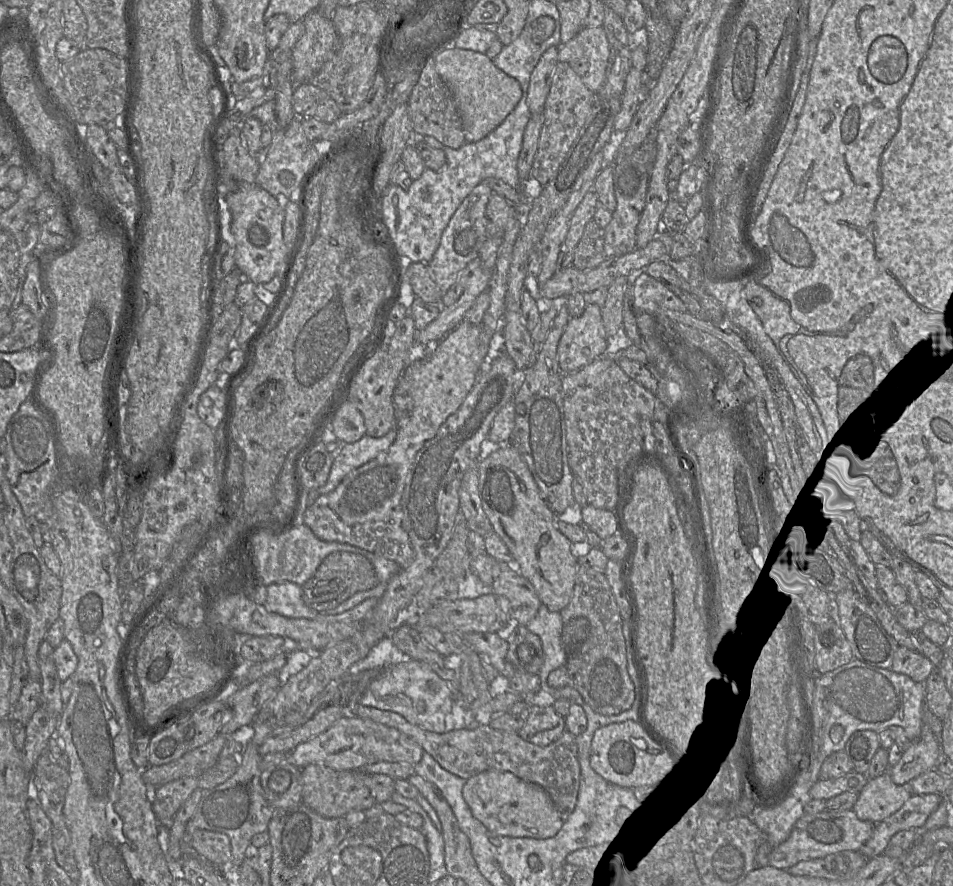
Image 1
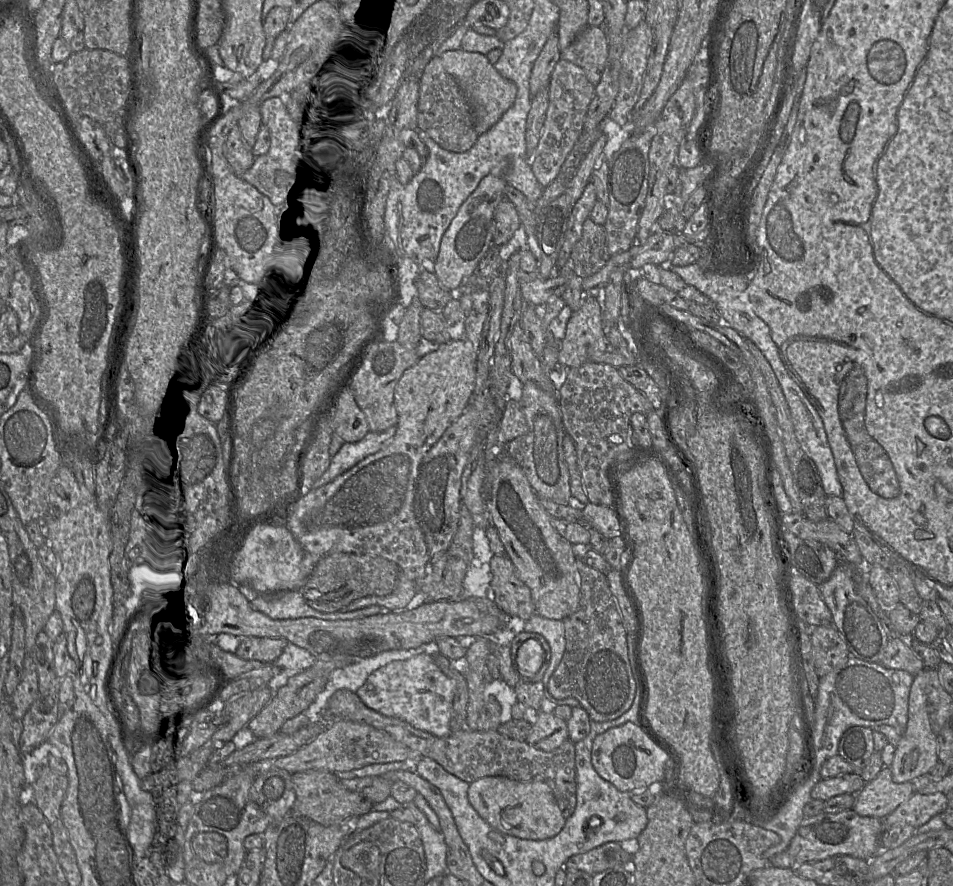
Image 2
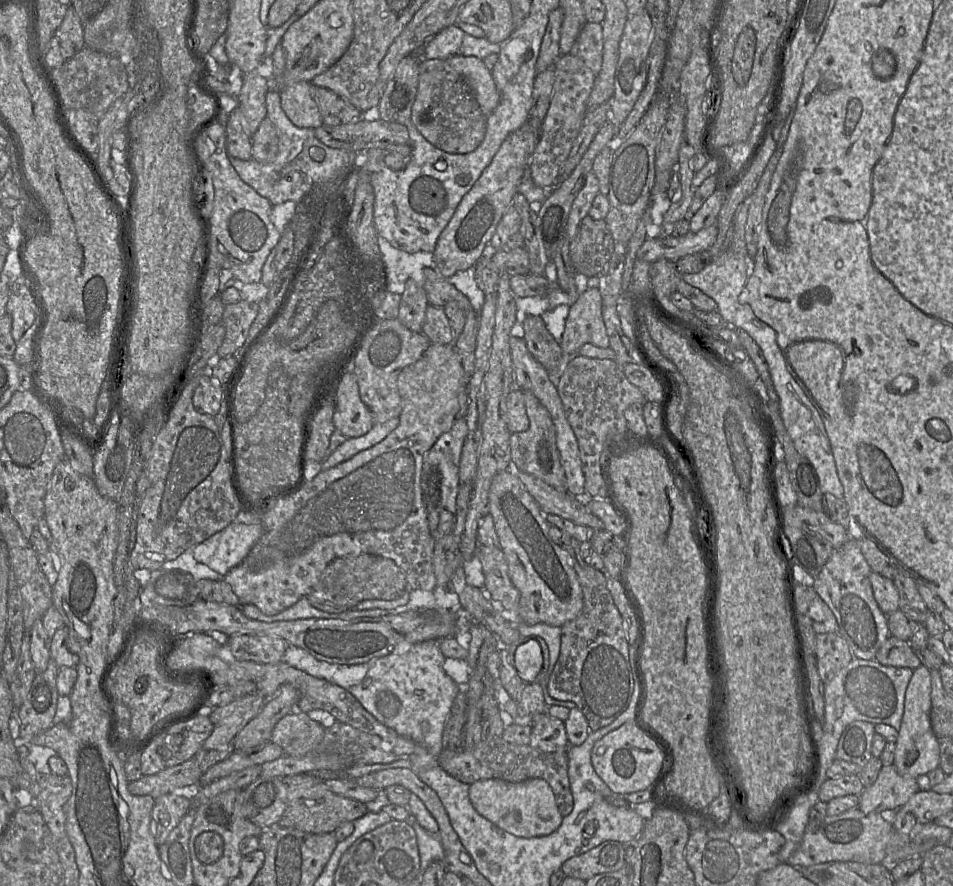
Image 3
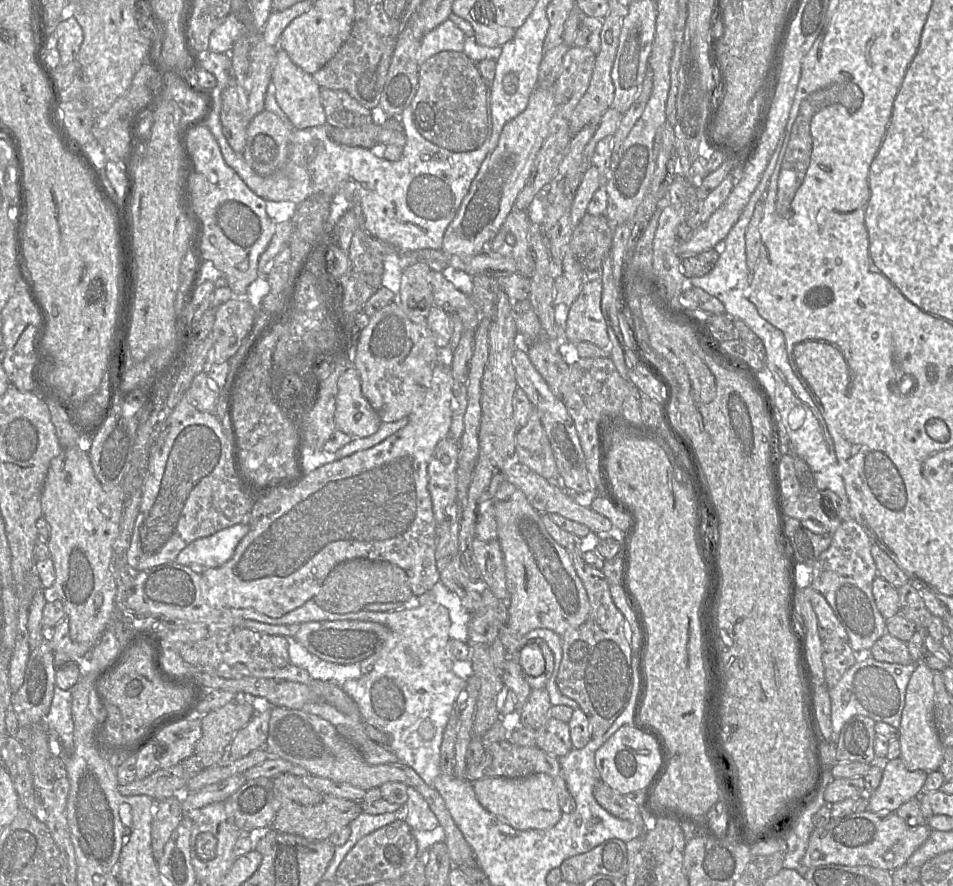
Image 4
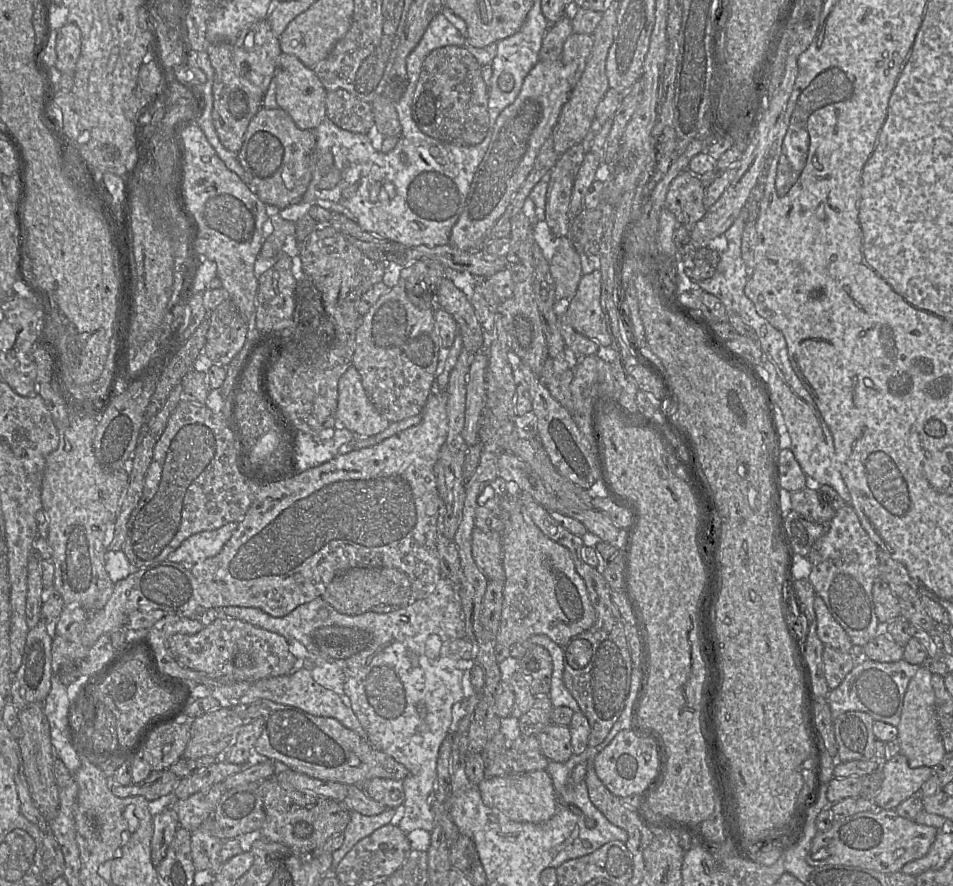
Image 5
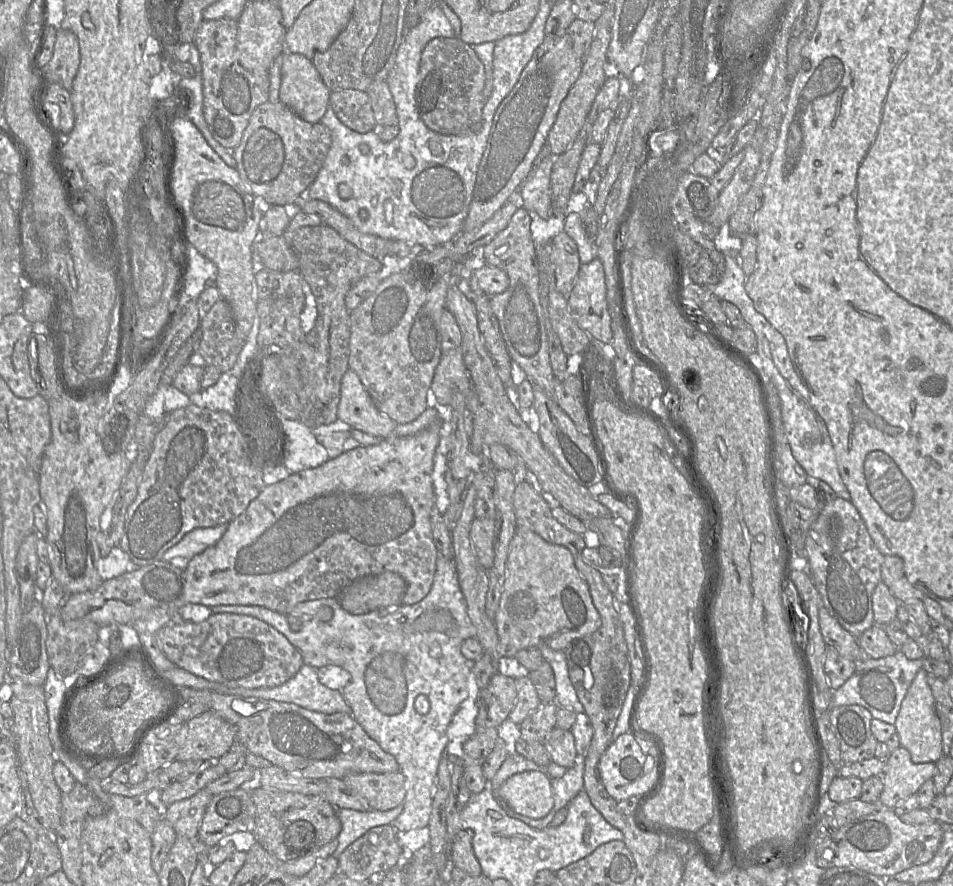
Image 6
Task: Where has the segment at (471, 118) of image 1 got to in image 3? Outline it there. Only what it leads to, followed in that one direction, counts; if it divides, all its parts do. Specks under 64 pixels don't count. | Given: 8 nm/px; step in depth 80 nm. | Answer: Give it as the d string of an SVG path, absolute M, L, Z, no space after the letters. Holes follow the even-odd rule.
M459 54L447 58L446 61L465 78L481 110L489 116L498 106L500 96L491 71L487 69L483 60Z

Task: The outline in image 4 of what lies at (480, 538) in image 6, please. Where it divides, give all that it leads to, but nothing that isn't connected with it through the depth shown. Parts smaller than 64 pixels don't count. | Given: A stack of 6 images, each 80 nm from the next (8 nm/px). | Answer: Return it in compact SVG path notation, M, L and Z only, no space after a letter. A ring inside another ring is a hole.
M475 537L472 545L482 581L508 608L510 593L507 589L504 557L498 539L483 541Z

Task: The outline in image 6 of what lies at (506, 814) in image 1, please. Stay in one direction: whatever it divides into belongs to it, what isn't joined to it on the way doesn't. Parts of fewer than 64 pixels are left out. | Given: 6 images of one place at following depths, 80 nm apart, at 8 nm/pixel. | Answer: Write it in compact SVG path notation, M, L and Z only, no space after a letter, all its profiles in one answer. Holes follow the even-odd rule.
M537 770L516 773L498 789L497 799L506 802L518 814L532 819L543 818L554 805L551 779Z

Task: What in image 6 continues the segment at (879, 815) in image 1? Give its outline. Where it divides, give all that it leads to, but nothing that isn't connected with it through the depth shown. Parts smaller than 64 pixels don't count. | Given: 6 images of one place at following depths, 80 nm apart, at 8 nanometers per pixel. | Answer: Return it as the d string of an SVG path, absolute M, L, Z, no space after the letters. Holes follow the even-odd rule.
M902 746L890 752L882 775L881 807L893 809L900 801L917 793L921 785L934 776L935 767L933 762L914 763L909 751Z

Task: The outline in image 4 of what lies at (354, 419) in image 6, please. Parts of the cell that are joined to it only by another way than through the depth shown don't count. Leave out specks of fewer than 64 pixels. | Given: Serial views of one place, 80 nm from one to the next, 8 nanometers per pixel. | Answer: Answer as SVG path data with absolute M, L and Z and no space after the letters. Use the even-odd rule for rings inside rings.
M347 368L337 383L336 429L353 439L368 437L376 433L381 420L361 390L361 380L357 369Z

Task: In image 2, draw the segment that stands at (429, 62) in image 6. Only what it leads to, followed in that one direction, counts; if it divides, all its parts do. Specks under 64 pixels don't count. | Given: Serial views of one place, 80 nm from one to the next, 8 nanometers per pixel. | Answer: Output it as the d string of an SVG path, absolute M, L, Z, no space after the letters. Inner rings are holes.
M440 56L432 57L419 79L417 128L441 148L456 153L471 149L479 137L474 128L470 105L454 78L444 69Z

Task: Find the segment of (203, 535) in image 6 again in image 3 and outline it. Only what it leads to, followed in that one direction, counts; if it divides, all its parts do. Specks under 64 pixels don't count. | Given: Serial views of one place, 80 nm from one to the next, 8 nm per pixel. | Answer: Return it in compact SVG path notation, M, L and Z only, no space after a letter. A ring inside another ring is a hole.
M231 522L227 527L192 548L195 560L221 575L240 564L261 538L261 523Z

